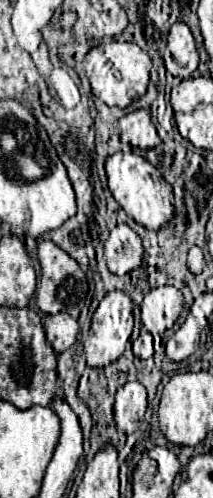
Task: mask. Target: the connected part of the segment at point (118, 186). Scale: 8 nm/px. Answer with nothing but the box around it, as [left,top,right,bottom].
[106,152,174,232]

